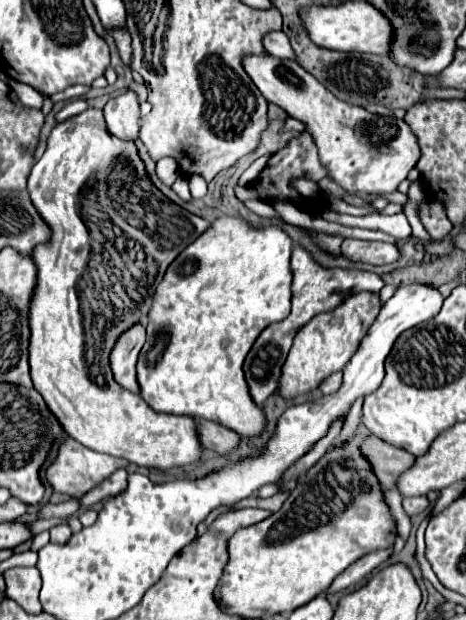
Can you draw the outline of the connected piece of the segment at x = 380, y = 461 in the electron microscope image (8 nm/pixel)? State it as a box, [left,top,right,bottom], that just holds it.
[360,435,414,489]

